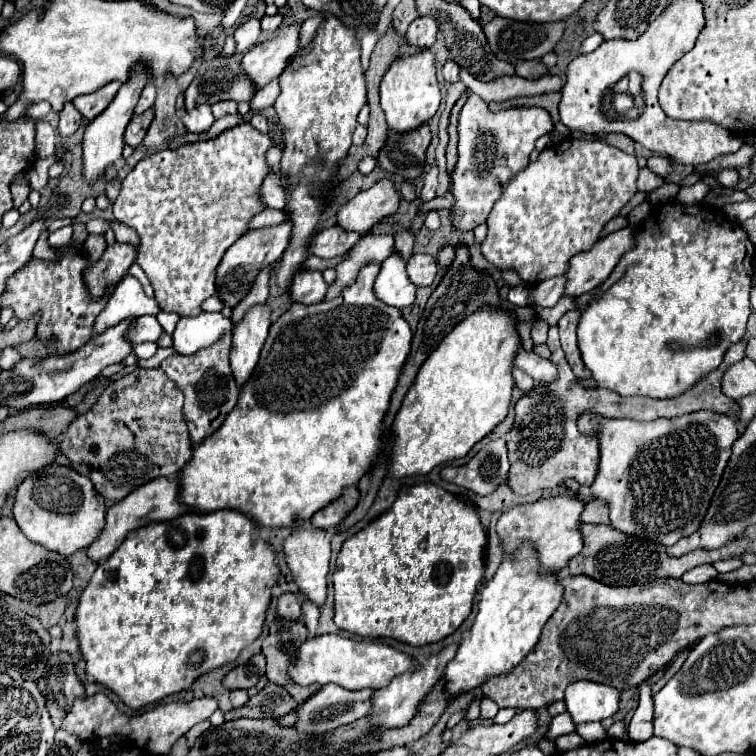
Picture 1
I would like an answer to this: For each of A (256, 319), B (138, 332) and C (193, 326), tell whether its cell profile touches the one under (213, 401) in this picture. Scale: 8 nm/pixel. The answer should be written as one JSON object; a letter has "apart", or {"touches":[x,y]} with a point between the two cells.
{"A":{"touches":[230,366]},"B":"apart","C":{"touches":[203,347]}}

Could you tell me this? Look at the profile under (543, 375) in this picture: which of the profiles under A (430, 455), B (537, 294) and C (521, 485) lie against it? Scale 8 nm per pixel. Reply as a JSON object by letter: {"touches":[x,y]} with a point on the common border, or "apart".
{"A":{"touches":[516,356]},"B":"apart","C":{"touches":[557,374]}}

